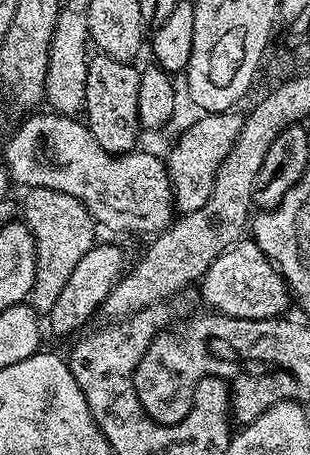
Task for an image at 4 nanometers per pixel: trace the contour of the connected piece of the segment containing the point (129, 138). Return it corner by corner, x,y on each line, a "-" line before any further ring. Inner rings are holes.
101,53
95,56
95,59
93,56
88,62
84,122
94,140
100,145
100,149
104,149
110,155
125,155
139,146
139,68
133,62
121,63

